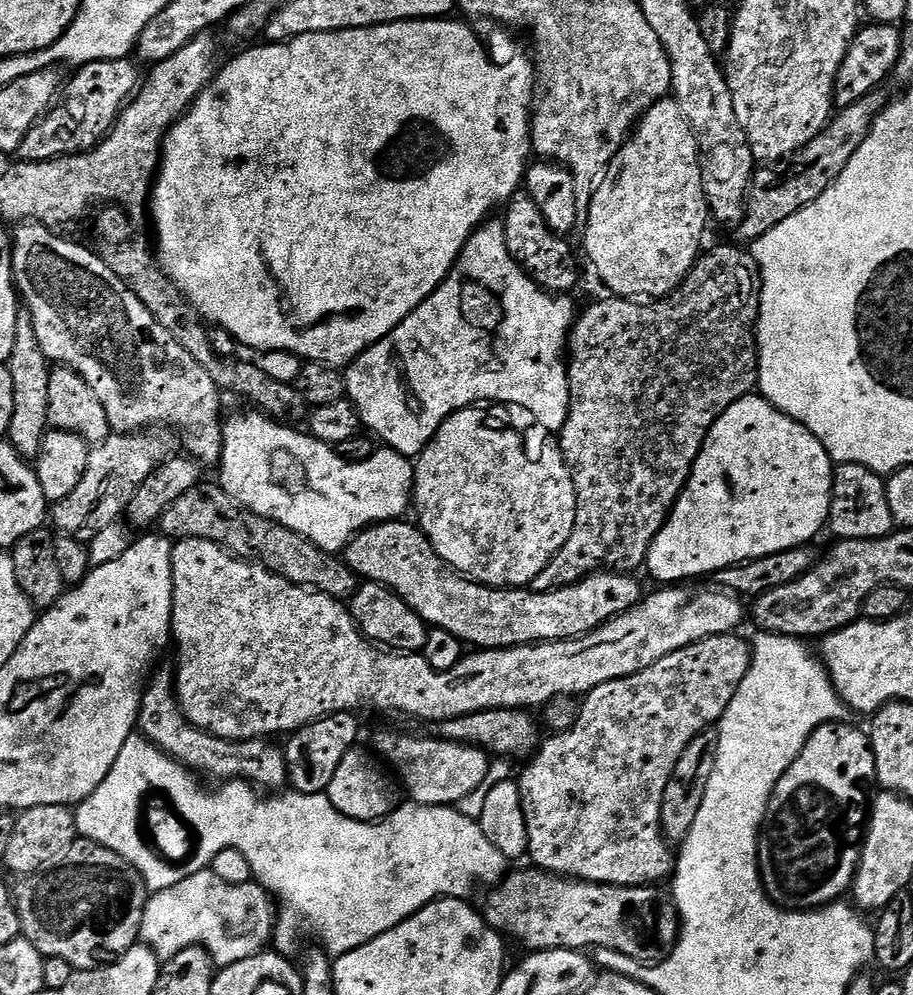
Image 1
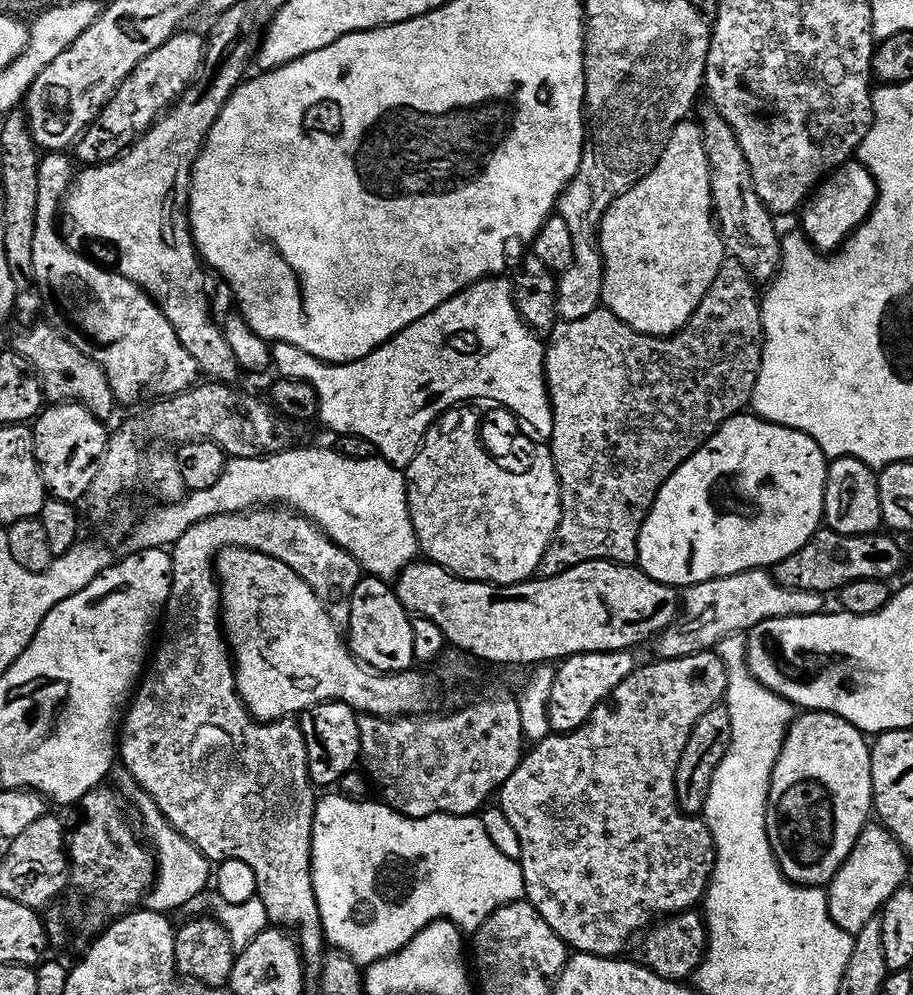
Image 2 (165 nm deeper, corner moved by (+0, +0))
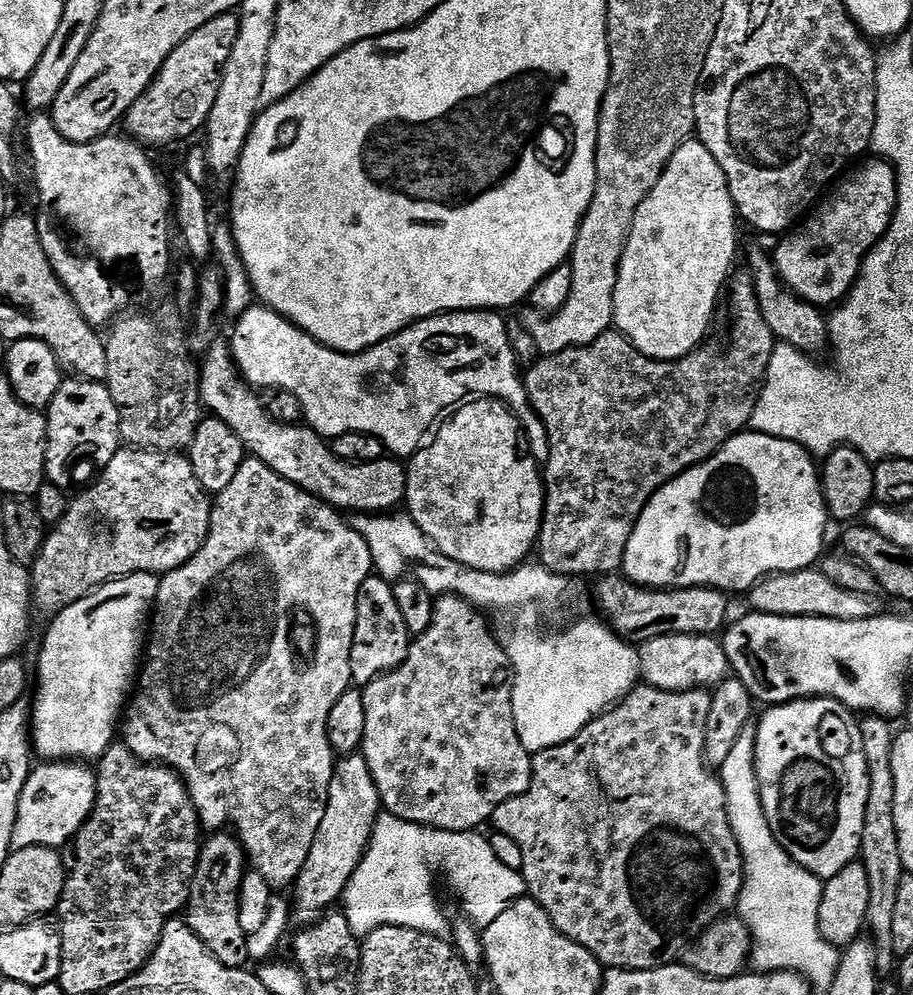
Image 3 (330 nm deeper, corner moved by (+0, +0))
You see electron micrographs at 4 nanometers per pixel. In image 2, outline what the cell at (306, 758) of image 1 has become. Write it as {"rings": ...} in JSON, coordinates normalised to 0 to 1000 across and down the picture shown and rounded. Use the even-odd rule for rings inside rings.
{"rings":[[[358,704],[356,708],[338,712],[327,721],[326,727],[335,742],[335,762],[343,789],[363,793],[359,792],[363,788],[364,791],[371,789],[372,783],[395,767],[394,720],[382,708]]]}

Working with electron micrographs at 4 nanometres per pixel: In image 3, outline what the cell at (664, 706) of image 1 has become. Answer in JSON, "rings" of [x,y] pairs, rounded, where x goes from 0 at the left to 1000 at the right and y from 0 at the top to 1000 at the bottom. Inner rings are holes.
{"rings":[[[704,685],[698,686],[697,690],[683,701],[677,708],[671,708],[666,715],[660,716],[655,722],[651,722],[642,729],[641,732],[628,744],[619,748],[612,748],[610,752],[599,752],[583,760],[583,785],[578,791],[578,795],[570,800],[559,802],[554,806],[550,806],[548,810],[539,815],[538,831],[544,836],[554,838],[554,842],[563,842],[563,846],[567,850],[567,854],[572,854],[572,870],[568,875],[572,877],[574,885],[578,887],[577,899],[582,904],[587,905],[594,911],[594,915],[598,915],[598,919],[602,923],[602,927],[608,933],[620,943],[624,943],[633,951],[637,951],[642,955],[646,955],[646,959],[653,965],[657,966],[663,974],[667,973],[689,973],[692,977],[699,975],[712,975],[713,973],[724,972],[728,967],[735,966],[736,961],[740,957],[740,949],[736,945],[732,945],[757,921],[762,921],[767,917],[767,913],[771,913],[780,905],[780,921],[788,923],[794,919],[801,918],[804,913],[803,906],[797,906],[797,896],[809,898],[813,894],[813,886],[815,885],[815,868],[811,862],[811,851],[800,834],[800,826],[797,825],[797,815],[793,806],[793,790],[782,779],[781,773],[777,772],[775,767],[771,765],[771,734],[773,732],[773,718],[778,714],[778,699],[774,694],[759,693],[757,695],[731,695],[729,693],[721,693],[716,689]]]}

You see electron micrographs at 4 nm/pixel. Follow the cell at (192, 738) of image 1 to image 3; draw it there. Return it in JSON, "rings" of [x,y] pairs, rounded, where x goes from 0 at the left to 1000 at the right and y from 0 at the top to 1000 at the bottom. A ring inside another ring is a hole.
{"rings":[[[275,460],[267,461],[265,468],[261,468],[261,476],[256,476],[256,480],[253,481],[252,488],[248,488],[248,492],[235,495],[234,502],[231,504],[230,518],[228,520],[228,539],[225,540],[223,547],[220,548],[217,554],[199,569],[195,569],[191,574],[179,576],[179,578],[175,579],[171,606],[169,608],[169,614],[164,619],[164,638],[160,643],[160,658],[157,660],[156,670],[151,676],[147,694],[143,696],[142,703],[139,705],[138,711],[134,716],[134,746],[136,749],[140,751],[152,764],[183,770],[187,772],[189,776],[194,777],[197,783],[200,784],[203,792],[206,793],[206,802],[210,806],[212,815],[215,815],[215,823],[220,833],[227,834],[232,838],[245,833],[253,834],[258,843],[262,844],[263,851],[267,853],[271,867],[275,869],[279,876],[287,878],[287,882],[291,882],[291,886],[300,894],[311,894],[307,892],[313,891],[314,888],[315,891],[323,889],[331,870],[335,870],[335,862],[340,858],[340,850],[344,850],[344,838],[348,838],[348,830],[353,830],[353,818],[357,818],[361,782],[364,781],[366,771],[366,757],[359,745],[357,726],[361,722],[361,714],[366,710],[366,706],[370,706],[370,702],[375,702],[375,697],[379,697],[387,690],[386,674],[383,673],[383,653],[386,652],[386,642],[388,641],[392,593],[396,589],[396,585],[401,585],[401,581],[409,578],[410,572],[407,570],[405,551],[401,549],[401,545],[396,539],[390,535],[389,530],[387,530],[382,524],[380,527],[376,522],[380,523],[369,512],[365,511],[364,508],[357,507],[346,498],[340,497],[335,492],[322,488],[322,484],[313,484],[313,480],[300,476],[300,472],[296,472],[296,468],[291,468],[291,464]],[[319,611],[334,611],[334,613],[342,618],[343,625],[346,626],[346,656],[343,657],[342,664],[340,664],[334,671],[329,671],[327,665],[324,664],[324,659],[320,656],[320,643],[315,640],[315,631],[310,627],[310,623],[314,621],[315,614],[318,614]]]}

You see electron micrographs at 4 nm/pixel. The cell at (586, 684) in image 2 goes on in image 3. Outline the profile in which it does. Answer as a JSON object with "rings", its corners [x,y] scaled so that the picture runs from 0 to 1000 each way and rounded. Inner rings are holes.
{"rings":[[[729,637],[717,639],[700,648],[700,682],[706,687],[731,695],[779,693],[798,678],[793,648],[783,638]]]}

